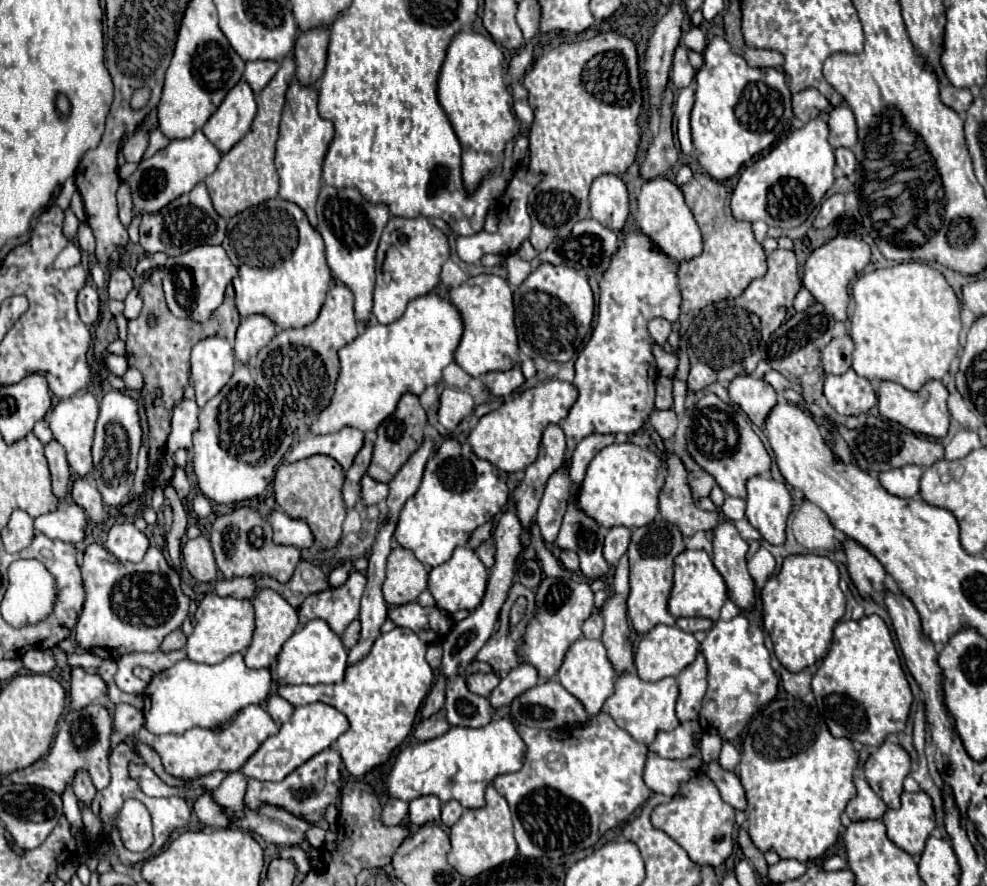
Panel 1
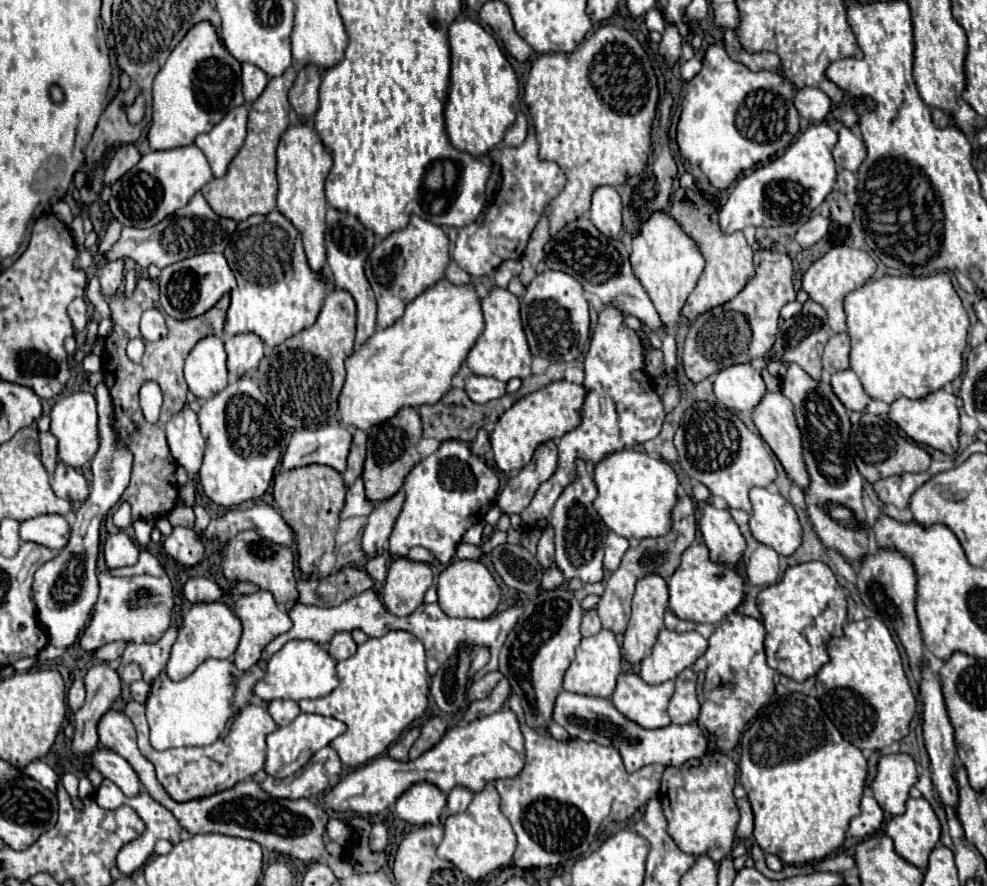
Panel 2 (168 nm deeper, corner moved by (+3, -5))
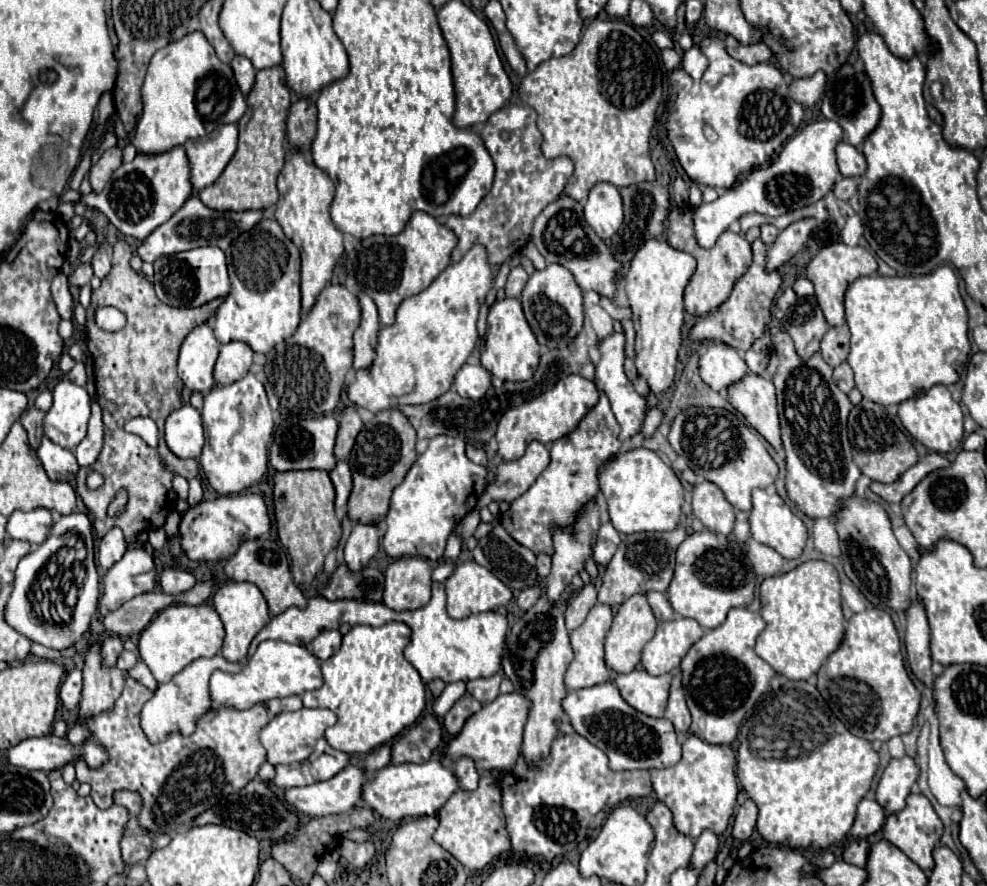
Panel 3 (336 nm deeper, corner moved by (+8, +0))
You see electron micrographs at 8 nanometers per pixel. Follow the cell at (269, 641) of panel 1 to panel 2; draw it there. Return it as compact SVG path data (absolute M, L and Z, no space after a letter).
M257 591L253 595L243 595L241 599L237 599L235 603L235 613L243 623L243 635L241 635L241 643L235 651L235 665L241 671L251 669L259 659L261 659L261 651L281 633L291 629L291 619L289 615L275 603L273 595L269 591Z

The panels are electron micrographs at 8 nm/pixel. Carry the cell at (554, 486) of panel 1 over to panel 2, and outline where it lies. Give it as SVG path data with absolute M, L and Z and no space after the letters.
M547 525L543 529L543 535L541 535L539 543L537 543L537 555L535 555L537 561L543 565L543 569L547 569L547 567L553 565L553 561L555 561L553 551L555 551L555 545L553 545L553 527Z

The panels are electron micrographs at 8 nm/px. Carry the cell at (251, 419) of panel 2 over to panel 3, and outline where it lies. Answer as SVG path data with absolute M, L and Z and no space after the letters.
M248 372L234 384L214 388L204 398L202 420L206 444L200 456L200 464L210 486L218 494L234 494L260 482L268 466L268 442L274 430L272 408L268 404L262 382L258 382L256 376Z

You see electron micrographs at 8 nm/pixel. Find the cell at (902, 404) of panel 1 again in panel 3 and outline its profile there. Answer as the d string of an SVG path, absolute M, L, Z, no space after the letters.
M932 386L926 394L910 398L898 406L898 416L904 424L904 428L926 448L946 454L958 448L962 436L964 436L964 414L960 404L950 396L946 386Z

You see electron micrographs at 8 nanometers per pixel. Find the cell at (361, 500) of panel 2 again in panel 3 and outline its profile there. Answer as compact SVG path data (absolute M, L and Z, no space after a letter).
M336 462L336 466L330 470L330 478L332 484L336 488L336 508L346 506L350 490L352 490L352 472L350 466L346 462Z

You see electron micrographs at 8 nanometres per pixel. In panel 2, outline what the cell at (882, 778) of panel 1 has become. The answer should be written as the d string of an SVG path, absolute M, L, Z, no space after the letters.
M883 755L877 763L877 775L871 783L873 797L885 813L901 815L905 813L905 801L915 781L917 769L909 755Z

